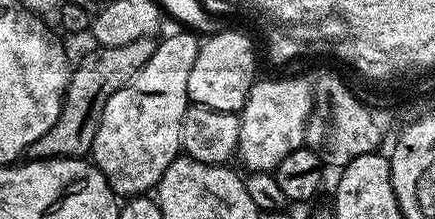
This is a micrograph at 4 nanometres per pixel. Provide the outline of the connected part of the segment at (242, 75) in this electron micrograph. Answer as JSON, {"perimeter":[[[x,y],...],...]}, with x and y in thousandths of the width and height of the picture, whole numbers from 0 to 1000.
{"perimeter":[[[510,128],[457,205],[451,292],[441,292],[441,333],[432,342],[437,461],[448,484],[476,484],[536,521],[566,479],[586,370],[584,210],[572,164],[547,137]]]}

